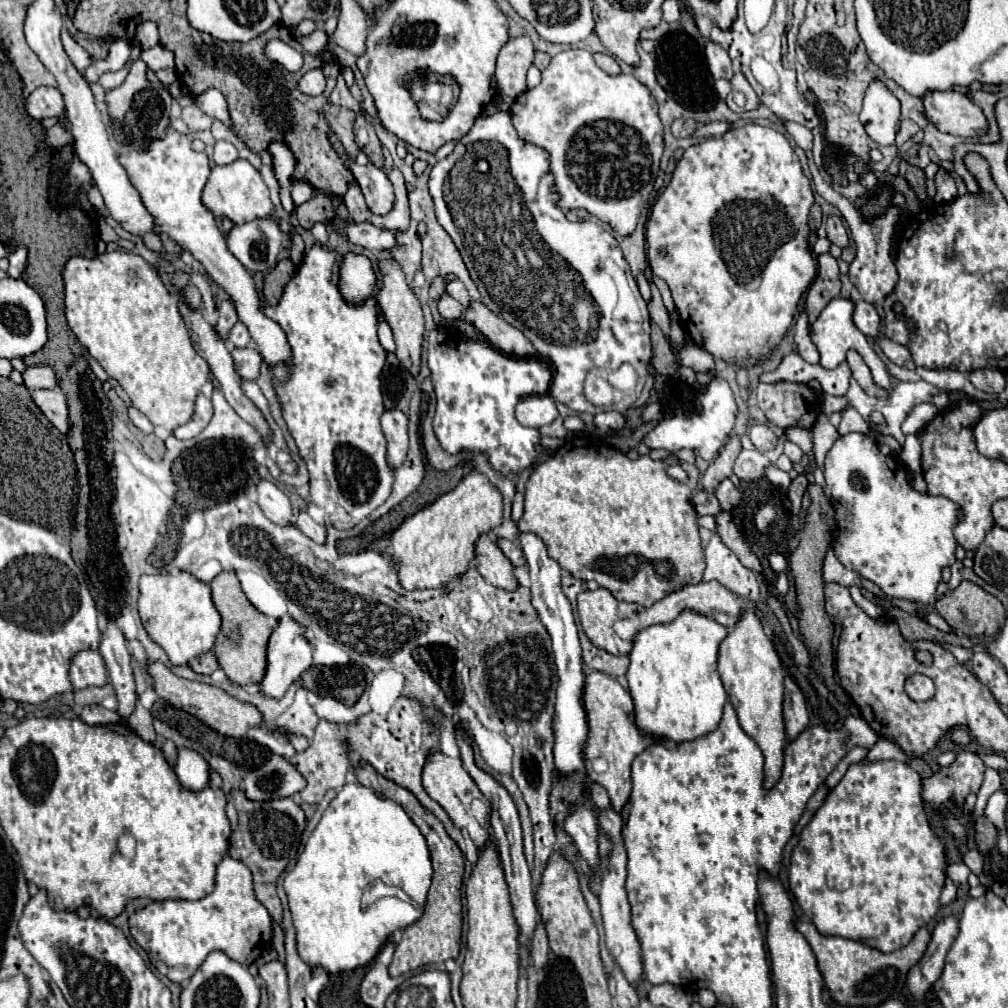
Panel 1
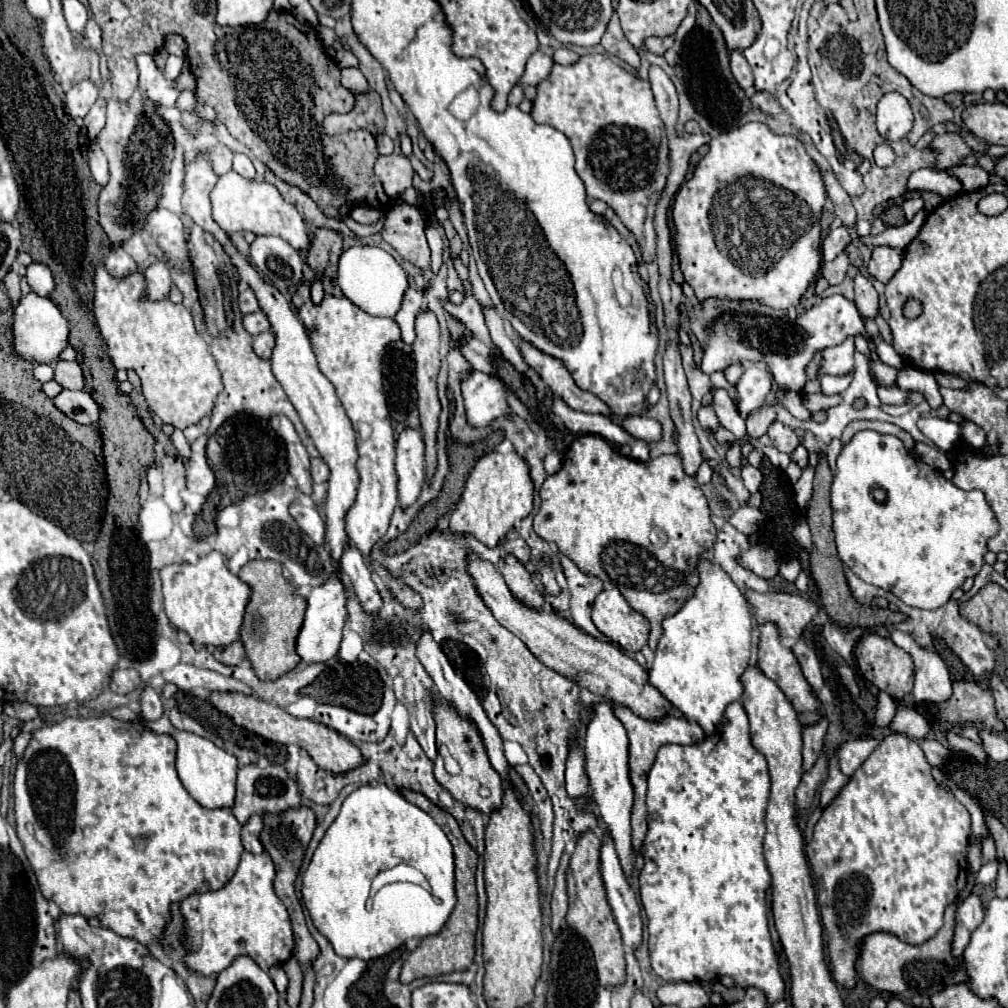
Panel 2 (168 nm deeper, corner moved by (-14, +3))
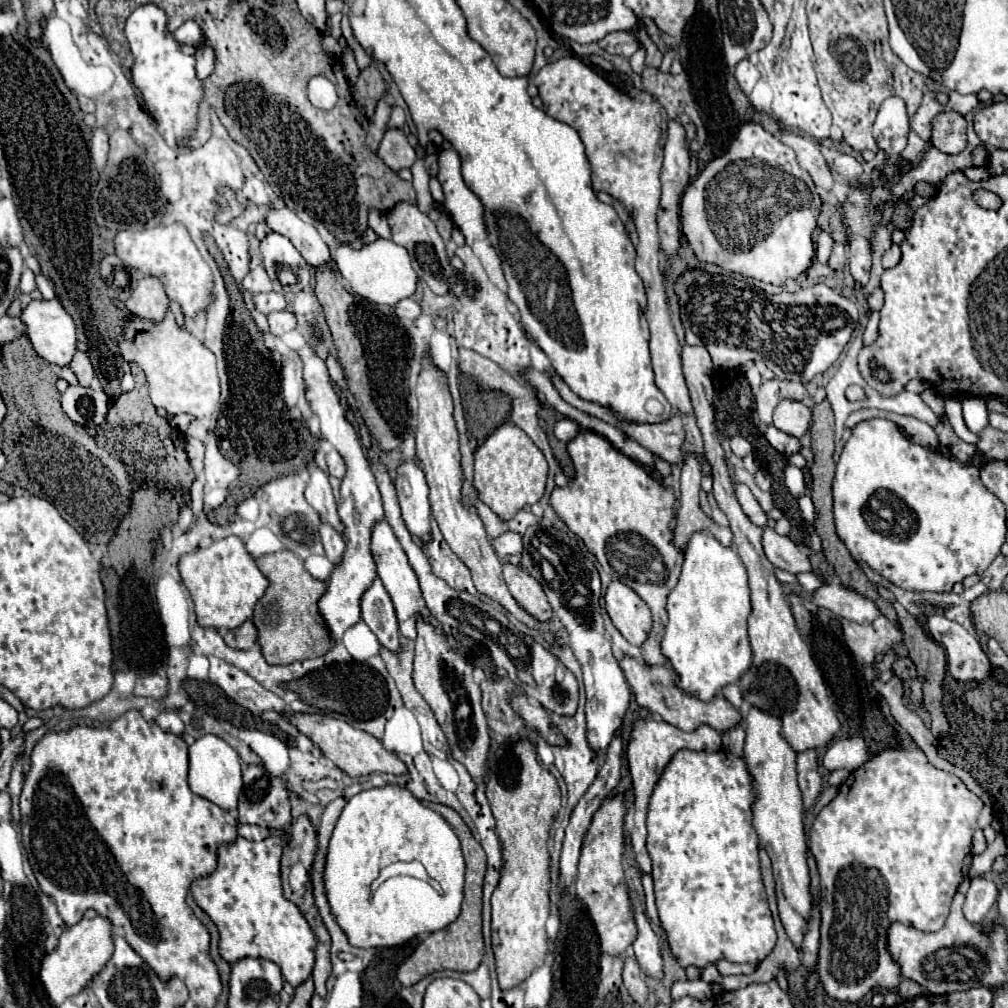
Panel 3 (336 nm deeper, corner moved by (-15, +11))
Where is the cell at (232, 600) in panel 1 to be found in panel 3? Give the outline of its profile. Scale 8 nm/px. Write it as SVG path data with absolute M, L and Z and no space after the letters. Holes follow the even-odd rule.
M291 550L259 556L255 558L255 562L269 580L267 592L255 604L253 612L253 624L259 634L257 642L267 664L271 666L293 664L295 660L325 654L331 648L331 640L327 640L327 632L323 632L323 618L319 616L317 610L317 600L323 594L325 582L319 582L311 574L307 574L303 560L295 556Z

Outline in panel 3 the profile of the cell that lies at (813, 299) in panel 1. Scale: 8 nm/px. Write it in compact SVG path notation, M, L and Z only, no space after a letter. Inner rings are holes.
M835 242L835 244L833 244L833 254L831 254L831 258L829 258L829 266L831 266L833 270L841 270L845 264L847 264L845 248L843 248L843 244Z

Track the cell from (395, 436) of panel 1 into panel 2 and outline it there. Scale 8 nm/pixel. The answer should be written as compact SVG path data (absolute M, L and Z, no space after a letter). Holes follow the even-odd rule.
M406 428L396 446L396 474L398 474L398 500L402 508L412 506L424 486L424 442L422 434Z

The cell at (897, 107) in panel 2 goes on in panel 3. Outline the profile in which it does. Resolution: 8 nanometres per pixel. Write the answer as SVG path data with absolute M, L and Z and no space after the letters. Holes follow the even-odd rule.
M889 96L887 100L883 100L873 124L873 136L879 148L889 154L901 154L907 144L907 132L909 116L905 102L899 96Z

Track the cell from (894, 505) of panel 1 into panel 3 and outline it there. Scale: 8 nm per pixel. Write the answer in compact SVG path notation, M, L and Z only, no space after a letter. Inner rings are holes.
M871 418L865 422L859 422L841 452L841 458L837 462L837 472L833 478L833 512L835 512L835 528L837 536L843 540L847 550L851 552L855 562L865 562L871 570L881 574L891 584L911 590L911 592L951 592L953 584L963 582L969 574L983 574L985 568L999 556L1001 544L1005 542L1005 508L1001 500L991 494L979 480L979 468L977 466L959 466L955 458L945 458L937 450L923 448L919 444L913 444L891 420L885 418Z

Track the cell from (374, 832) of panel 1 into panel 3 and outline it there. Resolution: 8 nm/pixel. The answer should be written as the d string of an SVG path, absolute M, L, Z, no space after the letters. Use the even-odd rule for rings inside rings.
M397 784L363 790L349 798L333 830L323 870L331 914L345 932L349 944L357 948L399 946L421 932L443 930L459 916L463 878L465 862L453 828L437 812L423 806L407 788ZM397 860L419 860L427 874L437 880L439 888L433 888L421 878L415 880L407 876L399 882L401 888L397 884L395 910L375 910L371 899L369 902L369 886L381 868Z

